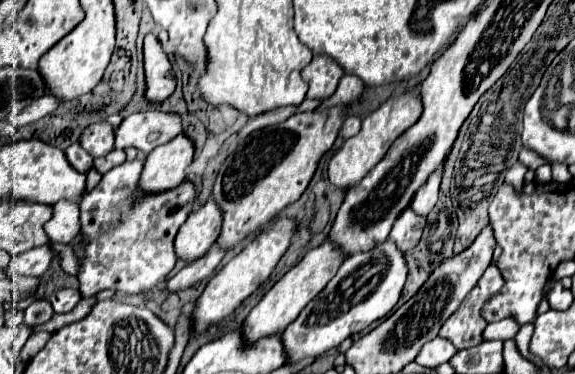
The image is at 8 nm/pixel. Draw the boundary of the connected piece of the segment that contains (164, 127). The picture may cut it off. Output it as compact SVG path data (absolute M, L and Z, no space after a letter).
M147 110L127 116L119 128L115 128L115 148L137 148L149 154L159 144L167 144L181 132L181 120L177 114L165 114L159 110Z

